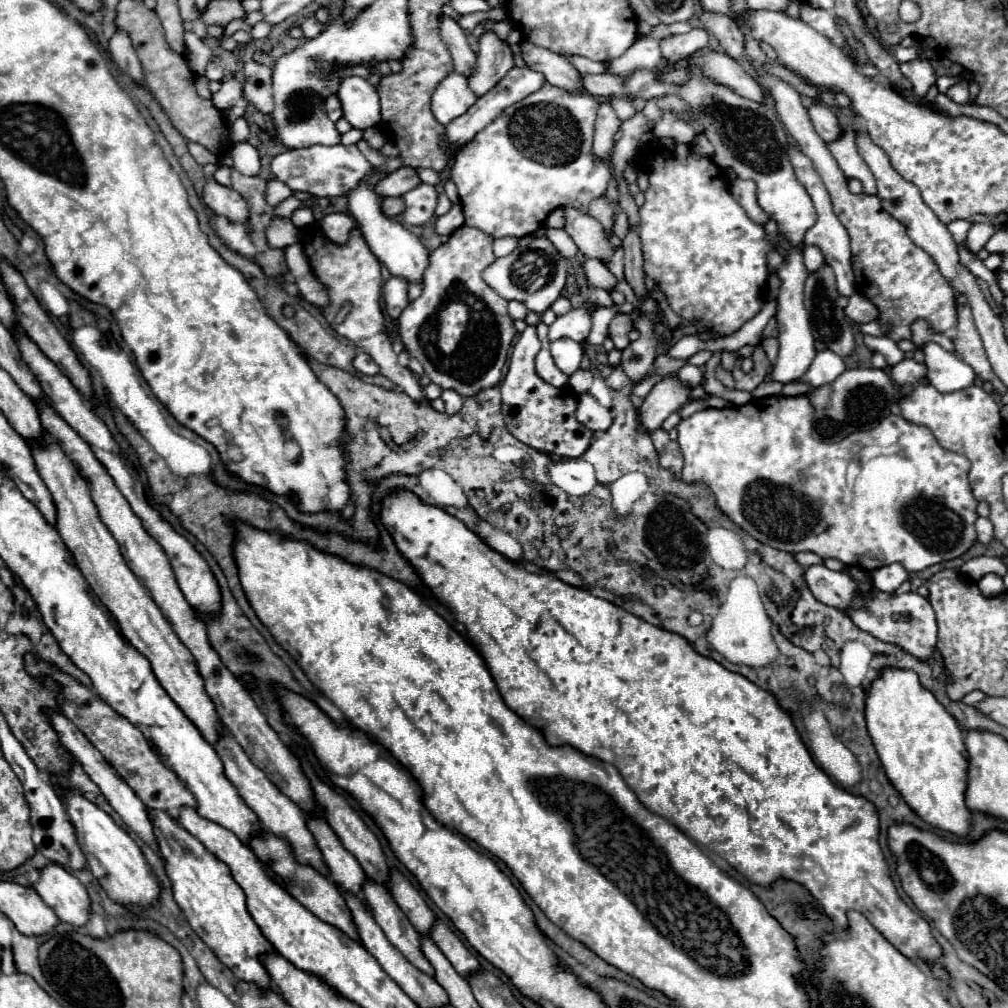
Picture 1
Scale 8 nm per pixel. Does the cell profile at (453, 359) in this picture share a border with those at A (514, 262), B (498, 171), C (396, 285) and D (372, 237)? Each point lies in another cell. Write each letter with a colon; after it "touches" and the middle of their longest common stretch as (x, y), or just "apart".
A: touches (491, 286)
B: touches (480, 230)
C: touches (402, 311)
D: touches (426, 267)

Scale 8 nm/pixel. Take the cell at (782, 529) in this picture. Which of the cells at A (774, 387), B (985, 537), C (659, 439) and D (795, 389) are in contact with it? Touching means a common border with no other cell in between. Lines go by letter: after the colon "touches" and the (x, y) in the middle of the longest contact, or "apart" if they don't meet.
A: touches (765, 396)
B: touches (976, 529)
C: touches (682, 456)
D: touches (794, 396)

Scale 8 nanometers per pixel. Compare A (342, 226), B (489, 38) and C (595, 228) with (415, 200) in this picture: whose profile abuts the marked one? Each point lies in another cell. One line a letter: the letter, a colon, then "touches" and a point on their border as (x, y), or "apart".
A: apart
B: apart
C: apart

